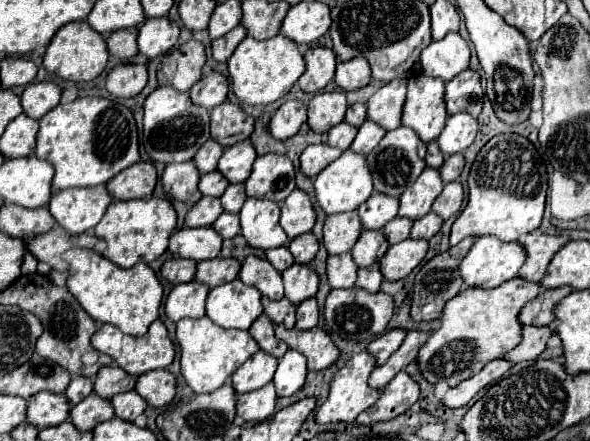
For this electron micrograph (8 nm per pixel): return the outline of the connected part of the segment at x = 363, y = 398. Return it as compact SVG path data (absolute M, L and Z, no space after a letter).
M367 350L351 356L349 362L335 374L335 378L331 382L329 398L325 400L323 406L319 406L319 410L315 414L315 420L321 422L321 424L325 424L325 422L355 422L359 412L373 406L375 400L381 396L381 392L371 388L369 382L367 382L373 368L375 368L375 356L371 356Z

